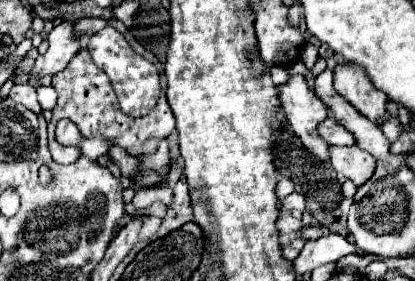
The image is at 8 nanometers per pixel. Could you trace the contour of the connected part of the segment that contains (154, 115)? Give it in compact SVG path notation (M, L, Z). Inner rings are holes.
M81 19L81 21L77 21L75 31L77 31L77 37L79 37L79 43L81 43L81 51L71 59L71 63L67 65L65 71L53 75L53 79L51 79L51 85L59 93L59 101L57 101L57 107L53 109L53 121L49 123L49 151L51 151L53 159L57 163L61 163L61 165L75 163L79 159L79 155L81 155L81 149L79 147L63 147L63 145L57 143L55 125L59 123L59 119L73 121L85 139L103 135L103 137L111 139L113 145L123 147L127 153L131 153L135 157L137 155L153 155L155 149L157 149L157 143L161 139L169 137L169 133L175 129L175 117L171 113L171 107L169 107L165 94L164 86L167 86L167 78L163 73L160 74L160 85L163 88L155 109L151 109L145 117L139 117L139 119L133 119L133 117L127 117L127 115L121 113L119 101L117 101L117 95L115 95L115 91L111 87L109 77L91 61L91 55L87 51L89 37L93 33L101 31L107 25L115 27L121 33L127 33L125 25L121 21L117 21L117 19L111 19L111 21L105 21L105 19Z

